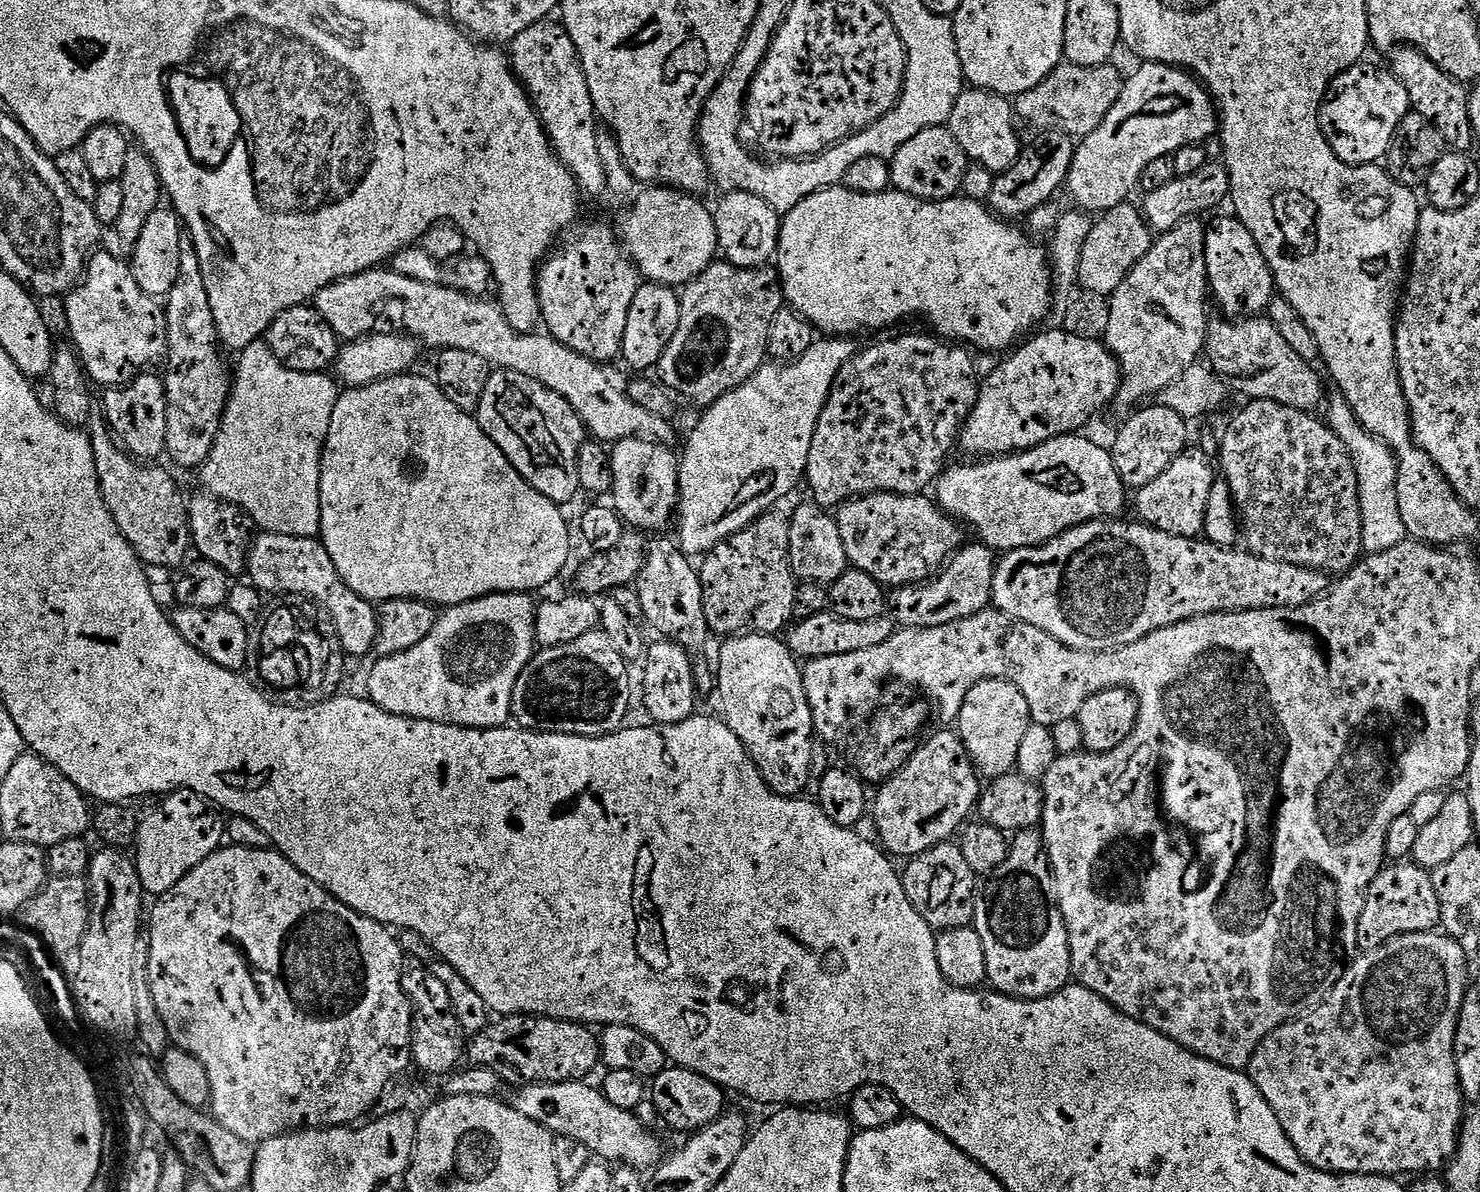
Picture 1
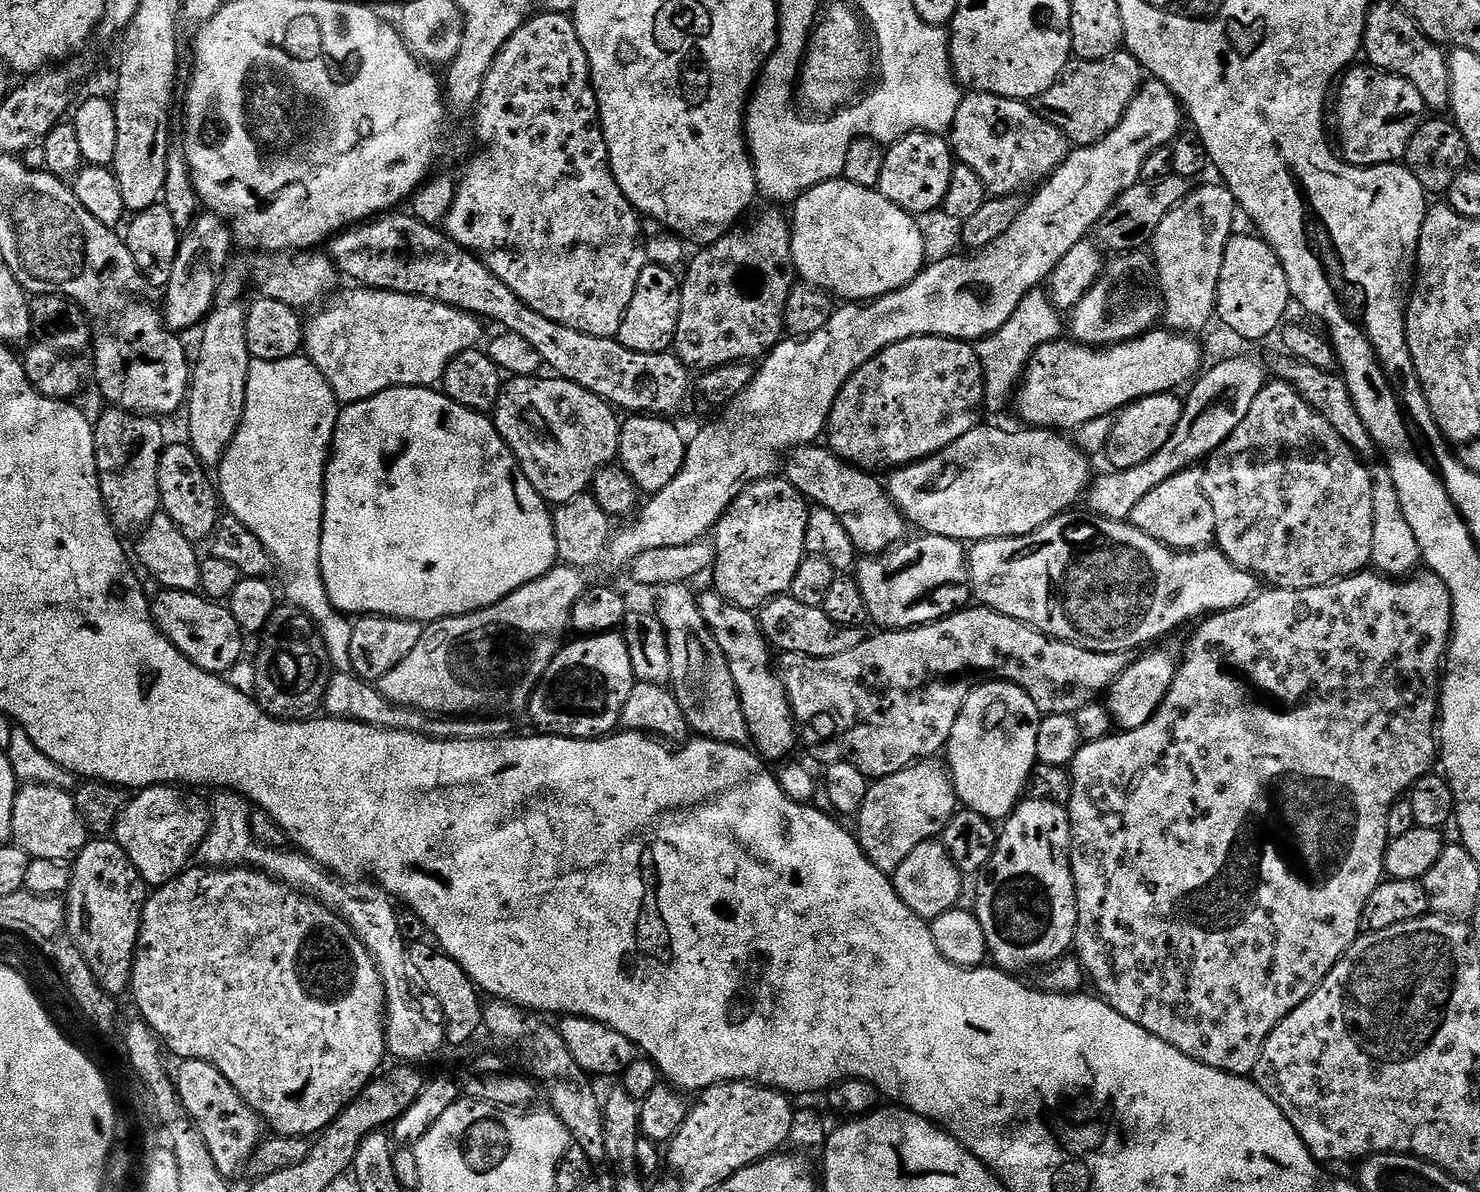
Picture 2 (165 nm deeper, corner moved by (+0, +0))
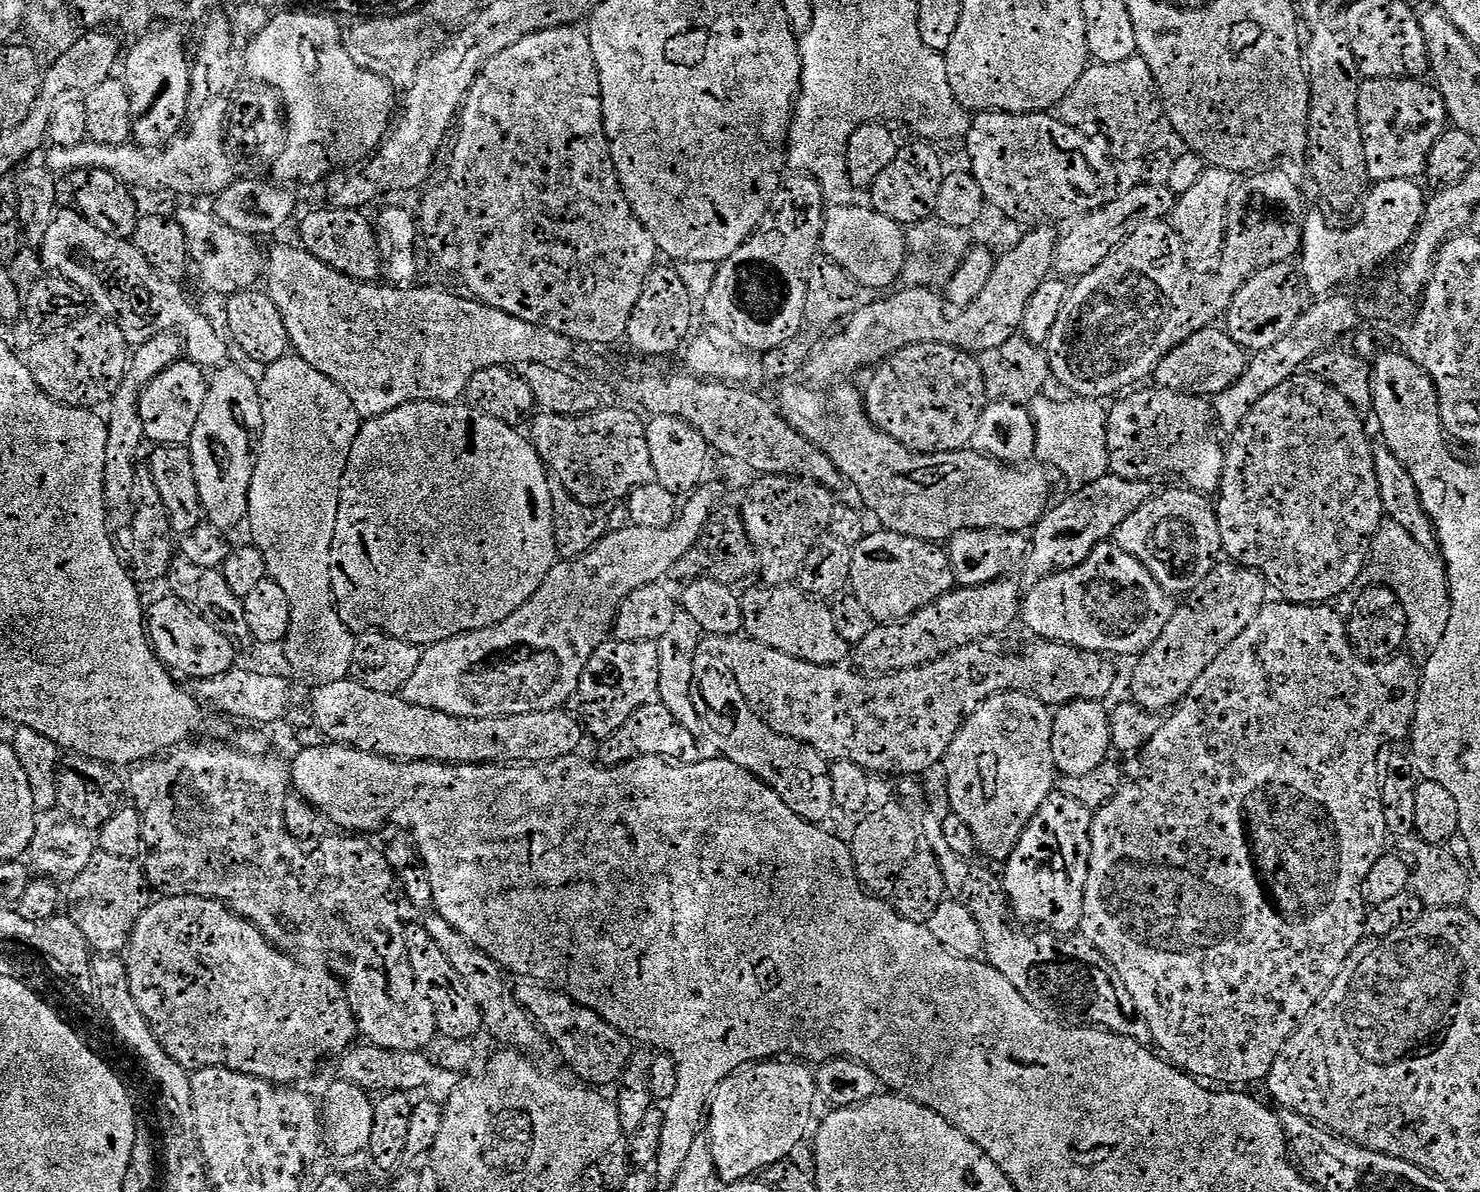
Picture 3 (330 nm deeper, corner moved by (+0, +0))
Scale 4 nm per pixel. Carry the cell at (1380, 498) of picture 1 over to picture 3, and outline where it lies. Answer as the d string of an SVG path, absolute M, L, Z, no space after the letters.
M1388 518L1381 523L1380 529L1372 539L1370 549L1370 572L1377 581L1387 584L1397 592L1402 605L1405 606L1408 615L1408 638L1420 648L1431 650L1438 646L1442 634L1446 632L1446 622L1450 622L1450 590L1448 589L1448 570L1444 561L1429 545L1424 544L1406 526L1402 526L1396 520Z

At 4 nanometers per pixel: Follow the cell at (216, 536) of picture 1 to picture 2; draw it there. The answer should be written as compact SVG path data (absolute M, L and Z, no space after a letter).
M169 443L160 459L158 480L162 512L176 523L178 530L182 530L188 540L207 541L222 519L222 501L213 477L212 480L208 477L209 469L198 458L191 443L183 443Z

